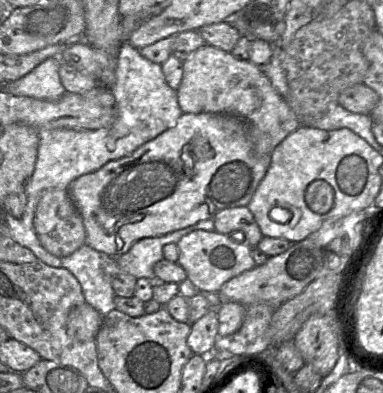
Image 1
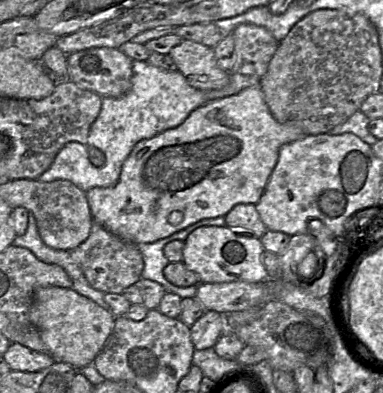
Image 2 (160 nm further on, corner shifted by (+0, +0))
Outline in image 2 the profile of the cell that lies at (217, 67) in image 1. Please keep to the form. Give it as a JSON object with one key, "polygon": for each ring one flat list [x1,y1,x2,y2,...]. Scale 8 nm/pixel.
{"polygon":[[182,39,169,54,176,63,177,70,196,89,221,89,229,83,230,73,218,66,212,47]]}

